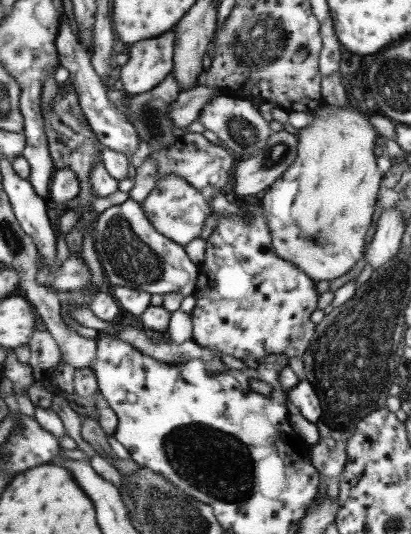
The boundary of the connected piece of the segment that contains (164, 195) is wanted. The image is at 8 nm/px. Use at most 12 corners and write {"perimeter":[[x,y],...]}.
{"perimeter":[[166,174],[141,204],[158,232],[184,246],[212,213],[186,178]]}

